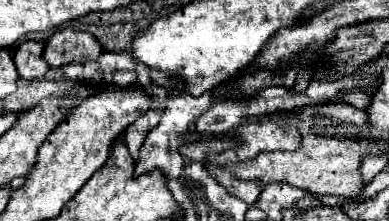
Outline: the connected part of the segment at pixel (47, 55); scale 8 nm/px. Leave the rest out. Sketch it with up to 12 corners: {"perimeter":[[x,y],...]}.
{"perimeter":[[63,28],[45,42],[53,70],[97,60],[103,46],[89,32]]}

